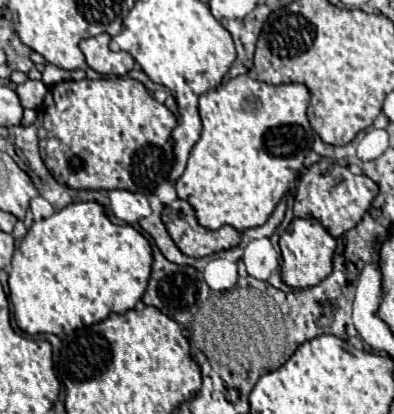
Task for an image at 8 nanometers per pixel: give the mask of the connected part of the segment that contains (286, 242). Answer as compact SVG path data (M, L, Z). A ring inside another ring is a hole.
M294 218L280 236L282 250L282 282L290 288L312 288L332 272L332 254L336 240L314 218Z

